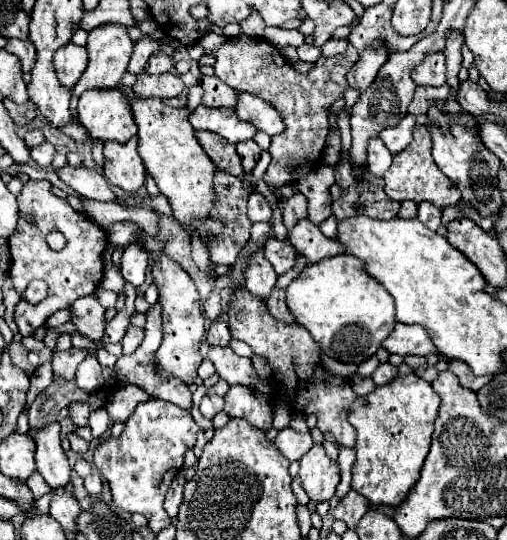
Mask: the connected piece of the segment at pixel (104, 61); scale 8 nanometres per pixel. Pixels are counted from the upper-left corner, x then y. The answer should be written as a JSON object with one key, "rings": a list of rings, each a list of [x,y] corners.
{"rings":[[[108,23],[108,25],[100,25],[100,27],[96,27],[96,29],[90,31],[88,45],[86,45],[90,61],[88,61],[86,71],[78,79],[78,83],[72,87],[72,105],[70,105],[70,111],[72,111],[74,119],[78,119],[76,103],[78,103],[80,95],[86,89],[116,89],[120,85],[120,79],[126,73],[126,67],[128,67],[128,61],[130,61],[130,55],[132,55],[132,45],[134,43],[128,37],[124,25],[112,25],[112,23]]]}

